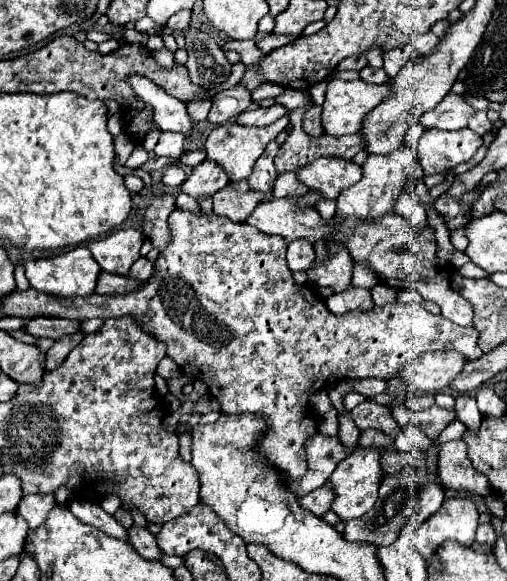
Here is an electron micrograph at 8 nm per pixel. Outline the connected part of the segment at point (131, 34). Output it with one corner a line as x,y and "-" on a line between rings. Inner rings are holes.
118,26
118,27
122,28
124,38
126,39
127,42
138,43
143,46
146,46
146,43
150,36
137,32
135,29
127,29
122,26

